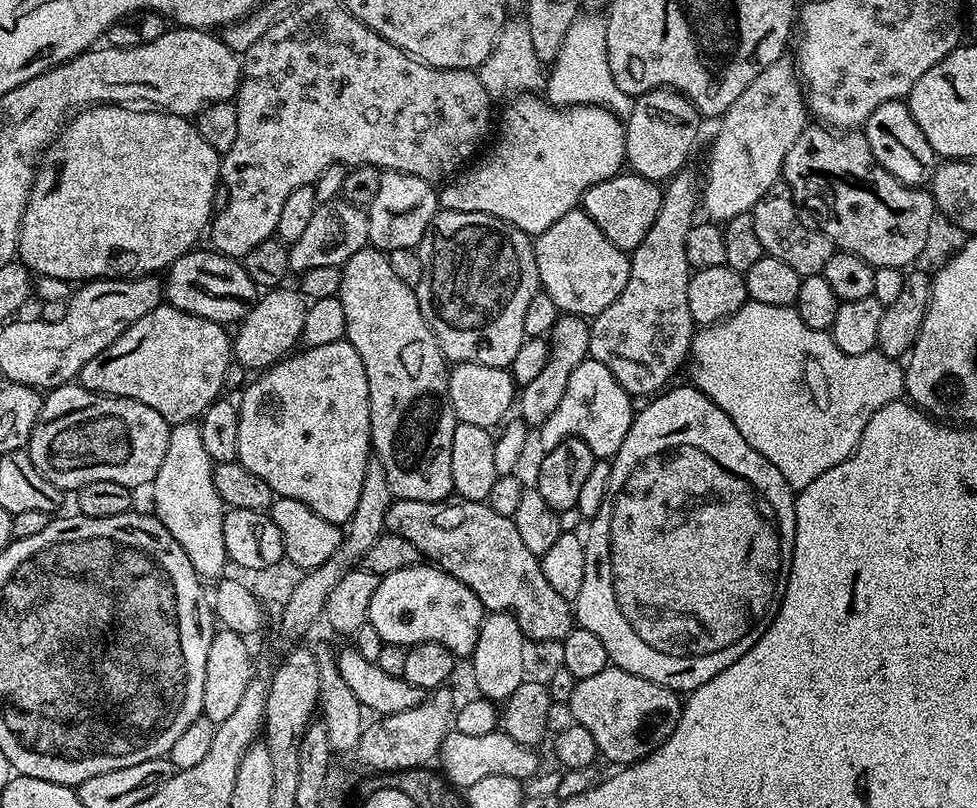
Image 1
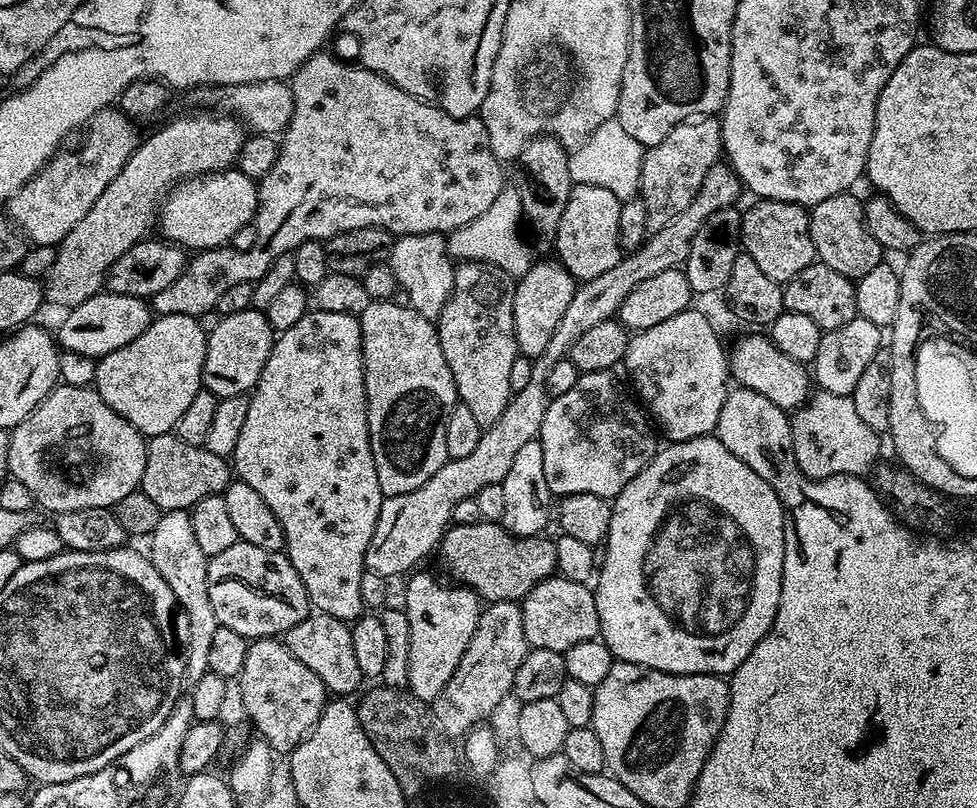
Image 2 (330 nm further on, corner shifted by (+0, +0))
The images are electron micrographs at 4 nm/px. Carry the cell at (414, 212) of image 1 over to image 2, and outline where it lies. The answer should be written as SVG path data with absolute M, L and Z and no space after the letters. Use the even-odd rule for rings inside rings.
M441 233L410 234L393 239L392 254L387 264L394 270L394 278L401 293L405 292L408 307L422 318L439 321L442 310L452 293L456 273L452 255L448 253L447 239Z

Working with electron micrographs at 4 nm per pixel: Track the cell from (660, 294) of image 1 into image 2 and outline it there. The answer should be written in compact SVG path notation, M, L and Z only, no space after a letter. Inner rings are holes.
M716 116L684 120L674 126L674 130L670 130L662 142L652 148L645 148L638 196L646 206L649 232L657 232L662 230L662 226L674 222L674 218L678 218L678 214L682 214L694 202L708 171L721 163L723 150L724 139Z

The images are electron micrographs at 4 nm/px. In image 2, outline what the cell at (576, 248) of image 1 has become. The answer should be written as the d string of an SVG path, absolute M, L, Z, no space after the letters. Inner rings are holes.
M537 259L526 270L526 274L515 281L514 294L514 334L516 346L521 356L538 357L544 353L550 342L550 334L558 327L570 298L574 298L578 282L564 268L564 265L552 260Z

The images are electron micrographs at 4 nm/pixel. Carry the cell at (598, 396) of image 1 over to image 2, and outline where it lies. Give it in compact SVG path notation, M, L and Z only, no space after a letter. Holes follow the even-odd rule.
M612 370L581 372L578 382L574 382L574 386L570 386L570 390L566 390L566 394L549 399L538 439L542 446L546 486L550 486L553 497L598 494L605 498L614 498L656 456L658 451L657 433L654 431L645 409L637 403L633 393L627 387L624 389L620 385L616 374Z

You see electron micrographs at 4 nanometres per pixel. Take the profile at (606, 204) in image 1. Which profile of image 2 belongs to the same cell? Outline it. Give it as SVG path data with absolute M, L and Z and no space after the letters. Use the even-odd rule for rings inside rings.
M577 184L570 190L562 222L558 222L554 252L557 252L555 255L559 263L577 282L598 278L598 274L606 274L606 270L618 266L622 255L618 238L621 203L621 200L614 198L614 194L610 194L610 190L602 190L602 186Z

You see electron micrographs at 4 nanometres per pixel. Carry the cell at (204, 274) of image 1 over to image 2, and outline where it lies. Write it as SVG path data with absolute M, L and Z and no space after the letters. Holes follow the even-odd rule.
M101 290L86 298L77 308L71 309L60 324L58 344L63 351L99 358L117 352L122 346L132 344L134 338L152 325L154 313L149 301L143 296L127 296Z

